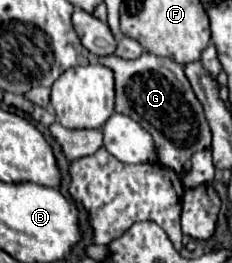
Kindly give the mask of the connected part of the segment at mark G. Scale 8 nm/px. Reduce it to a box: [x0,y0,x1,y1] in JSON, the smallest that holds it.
[98,53,212,173]

